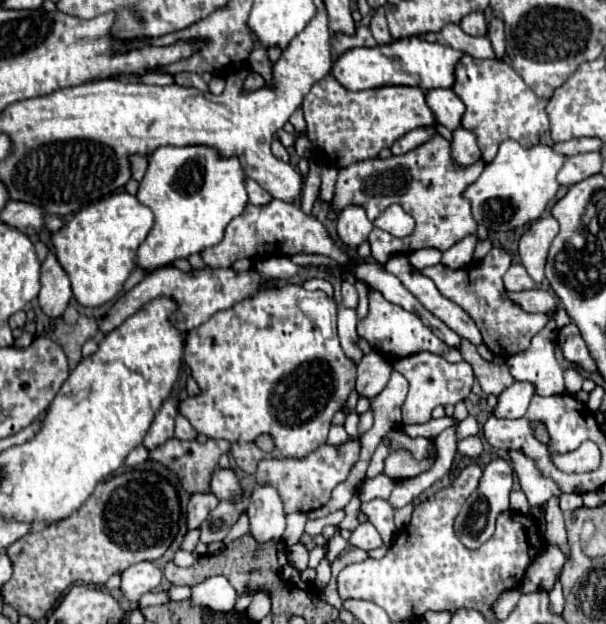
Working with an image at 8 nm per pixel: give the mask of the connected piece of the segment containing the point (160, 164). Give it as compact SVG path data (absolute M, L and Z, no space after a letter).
M160 146L150 154L150 164L144 180L140 182L140 190L136 198L148 206L154 216L156 224L150 230L148 238L140 244L136 252L136 264L146 270L156 270L168 266L176 258L188 258L208 246L214 246L222 240L224 228L236 216L240 216L248 204L246 192L246 174L238 156L224 158L218 150L210 146Z

